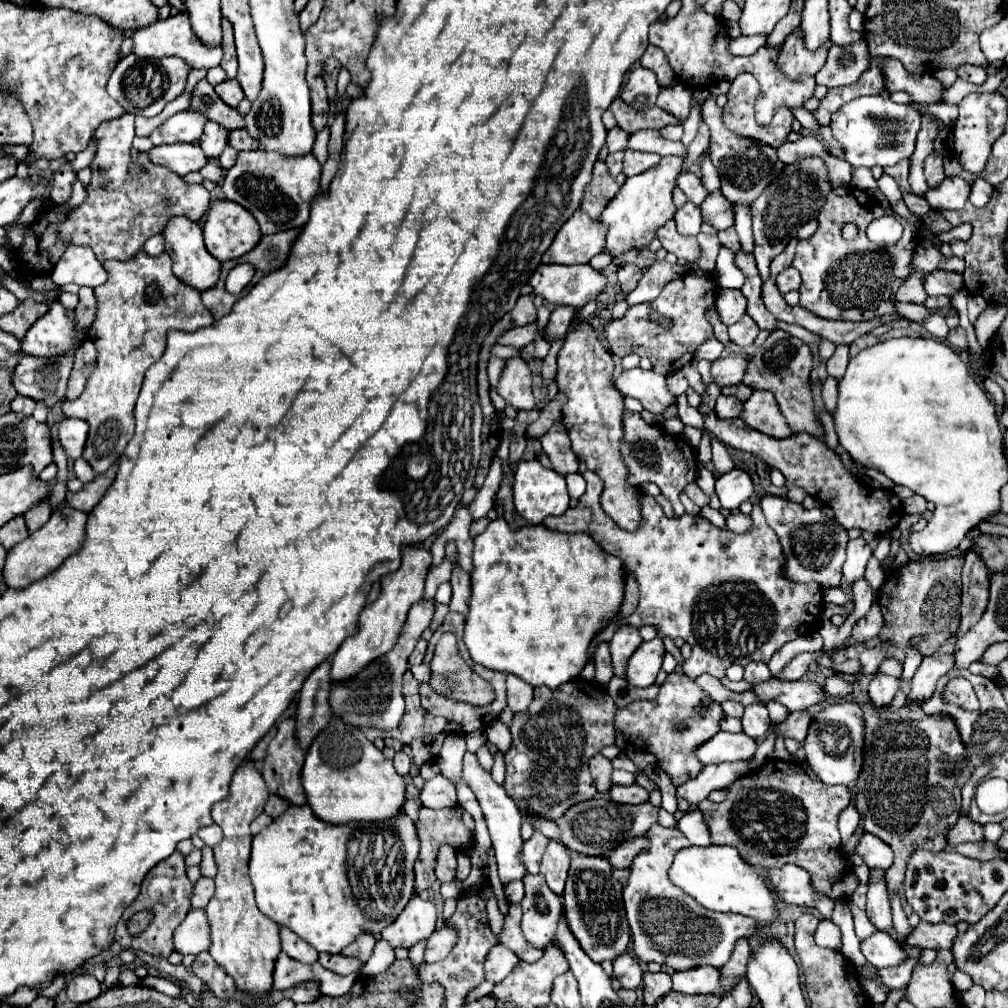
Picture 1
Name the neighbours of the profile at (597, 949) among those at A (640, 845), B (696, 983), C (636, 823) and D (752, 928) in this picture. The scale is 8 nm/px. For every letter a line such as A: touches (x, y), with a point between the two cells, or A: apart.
A: touches (609, 862)
B: apart
C: touches (586, 854)
D: touches (626, 916)

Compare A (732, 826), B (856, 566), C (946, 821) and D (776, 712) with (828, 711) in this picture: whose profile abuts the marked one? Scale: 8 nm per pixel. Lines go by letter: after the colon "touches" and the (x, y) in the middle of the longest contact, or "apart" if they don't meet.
A: touches (826, 783)
B: apart
C: touches (862, 753)
D: apart

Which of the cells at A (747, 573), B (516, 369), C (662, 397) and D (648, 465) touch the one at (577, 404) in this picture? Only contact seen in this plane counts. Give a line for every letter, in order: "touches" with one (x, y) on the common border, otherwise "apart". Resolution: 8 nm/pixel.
A: touches (607, 513)
B: apart
C: touches (617, 388)
D: touches (619, 450)

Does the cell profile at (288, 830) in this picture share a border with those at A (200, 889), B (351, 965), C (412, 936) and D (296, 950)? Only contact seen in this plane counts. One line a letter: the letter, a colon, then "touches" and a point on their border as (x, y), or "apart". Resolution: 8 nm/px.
A: apart
B: touches (330, 953)
C: touches (398, 915)
D: touches (300, 938)

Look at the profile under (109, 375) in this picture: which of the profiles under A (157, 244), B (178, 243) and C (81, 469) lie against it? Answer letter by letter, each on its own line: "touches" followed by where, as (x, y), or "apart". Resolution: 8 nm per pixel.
A: touches (152, 255)
B: touches (177, 277)
C: touches (89, 464)

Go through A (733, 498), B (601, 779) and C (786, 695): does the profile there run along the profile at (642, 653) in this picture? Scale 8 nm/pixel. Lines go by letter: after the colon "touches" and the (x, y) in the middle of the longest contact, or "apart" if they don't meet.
A: apart
B: apart
C: apart

